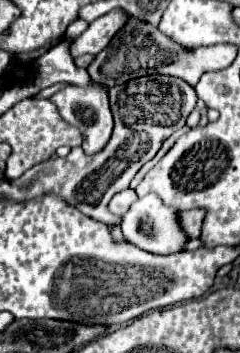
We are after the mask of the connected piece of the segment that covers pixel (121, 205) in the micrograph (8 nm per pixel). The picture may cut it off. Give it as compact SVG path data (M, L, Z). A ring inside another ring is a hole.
M127 188L112 197L112 201L108 203L108 209L110 209L114 215L120 215L120 217L122 217L124 211L128 211L128 207L130 207L137 198L138 196L135 190Z

